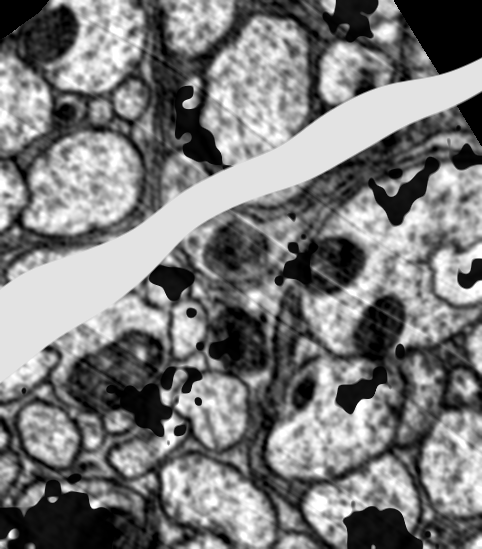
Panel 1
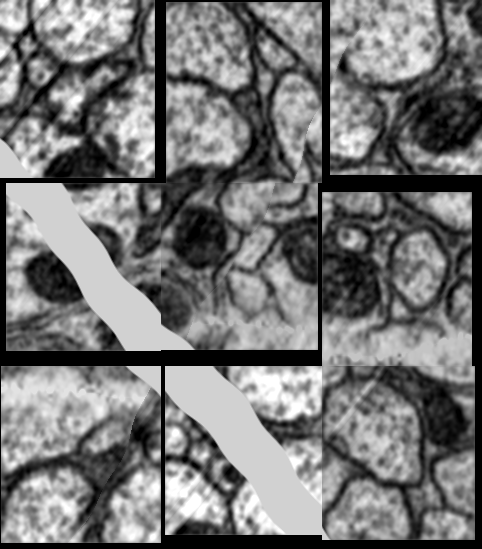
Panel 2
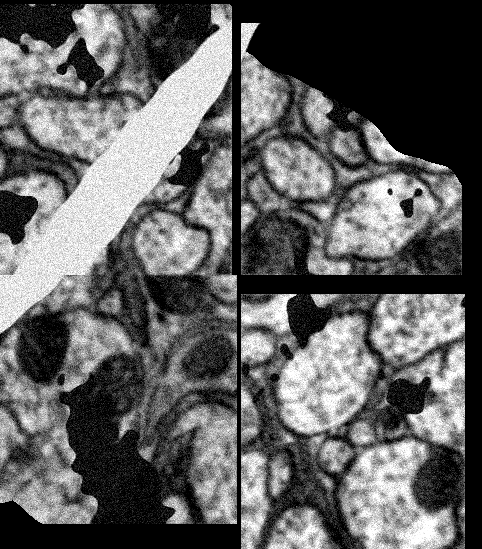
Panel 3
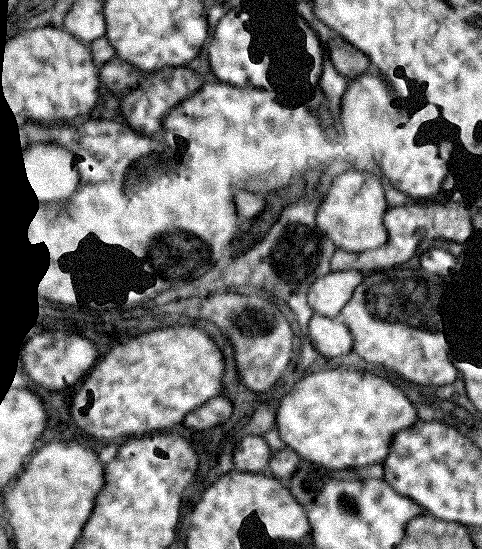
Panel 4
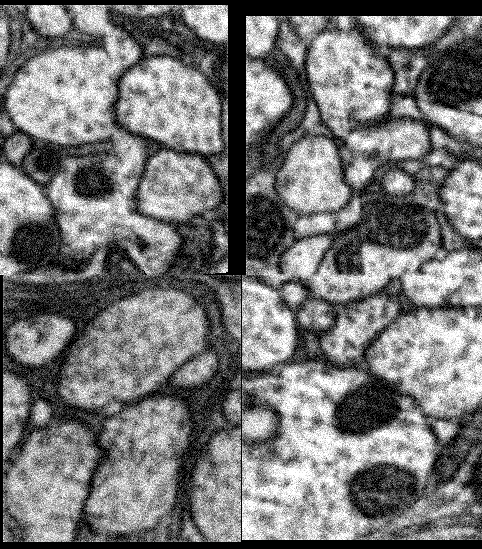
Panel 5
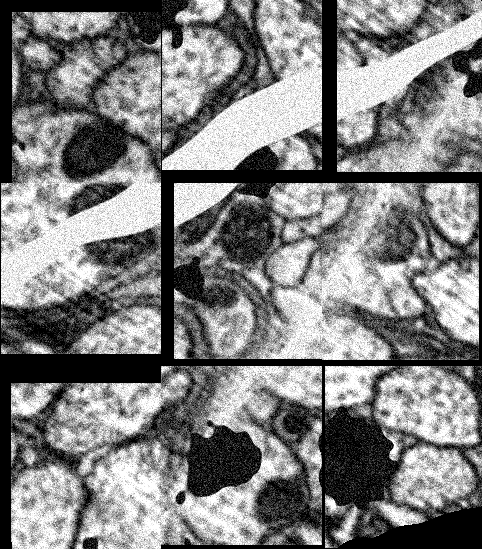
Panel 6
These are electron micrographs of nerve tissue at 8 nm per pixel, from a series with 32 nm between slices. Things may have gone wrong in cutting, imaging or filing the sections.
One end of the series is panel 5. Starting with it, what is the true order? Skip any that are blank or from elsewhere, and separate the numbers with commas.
5, 6, 4, 3, 1, 2

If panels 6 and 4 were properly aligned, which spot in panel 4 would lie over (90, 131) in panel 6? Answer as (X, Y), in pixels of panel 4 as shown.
(156, 158)

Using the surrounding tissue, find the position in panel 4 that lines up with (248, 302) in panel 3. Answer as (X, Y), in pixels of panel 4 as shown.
(362, 308)

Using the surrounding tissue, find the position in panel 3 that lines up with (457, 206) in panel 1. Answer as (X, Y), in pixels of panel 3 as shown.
(67, 495)

